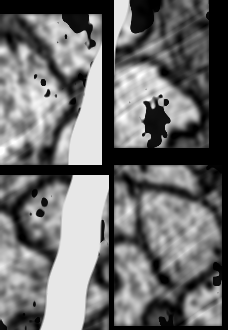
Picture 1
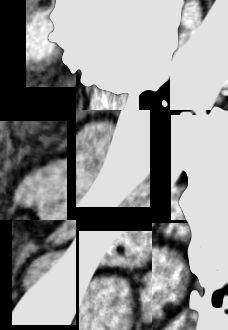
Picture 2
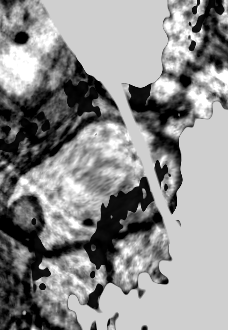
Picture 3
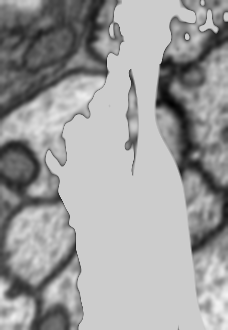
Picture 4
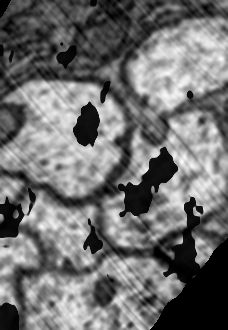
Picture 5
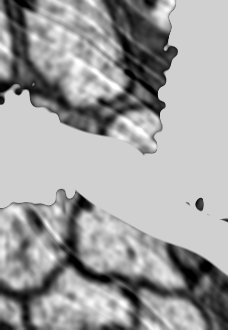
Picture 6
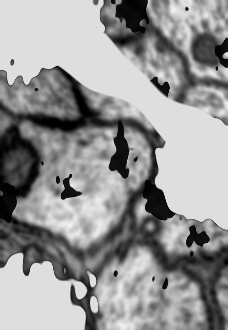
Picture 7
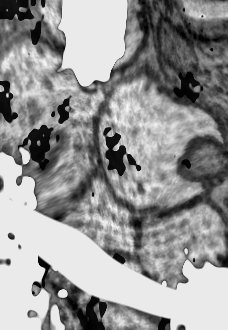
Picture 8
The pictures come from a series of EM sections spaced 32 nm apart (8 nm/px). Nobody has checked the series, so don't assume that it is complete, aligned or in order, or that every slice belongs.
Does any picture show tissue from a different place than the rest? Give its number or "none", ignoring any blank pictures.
none

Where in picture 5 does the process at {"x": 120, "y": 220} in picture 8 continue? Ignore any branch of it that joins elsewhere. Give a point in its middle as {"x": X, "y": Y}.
{"x": 68, "y": 233}

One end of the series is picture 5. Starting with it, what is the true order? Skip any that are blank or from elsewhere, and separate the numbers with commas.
5, 6, 4, 8, 7, 3, 2, 1

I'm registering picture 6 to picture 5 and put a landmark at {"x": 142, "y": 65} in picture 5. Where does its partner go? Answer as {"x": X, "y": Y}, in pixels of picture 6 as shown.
{"x": 117, "y": 75}

